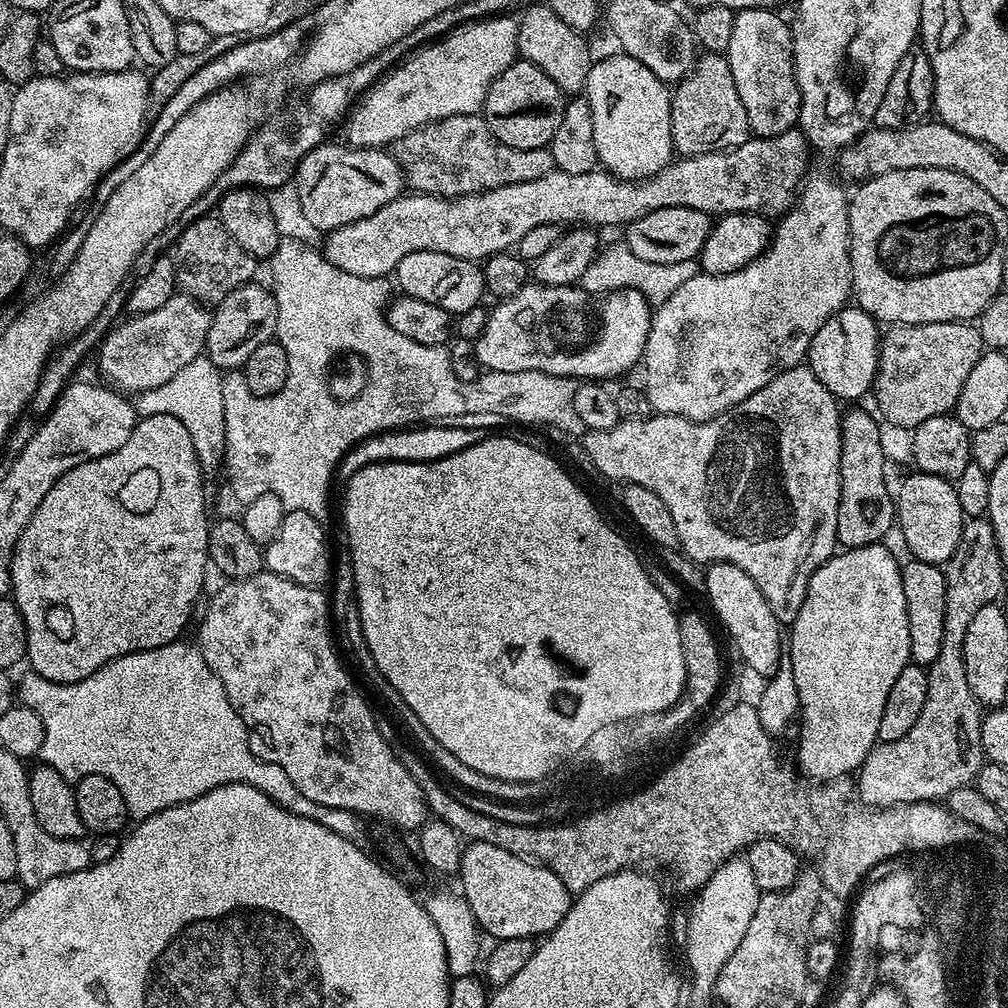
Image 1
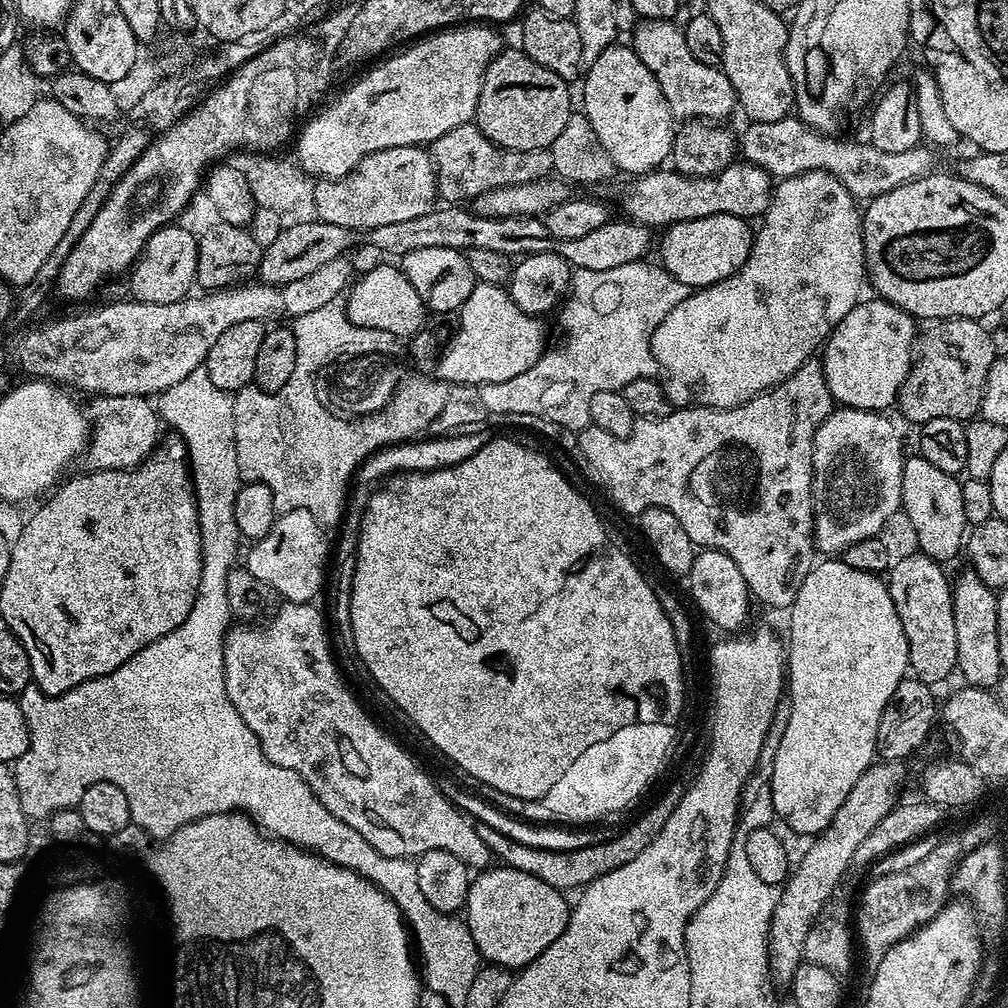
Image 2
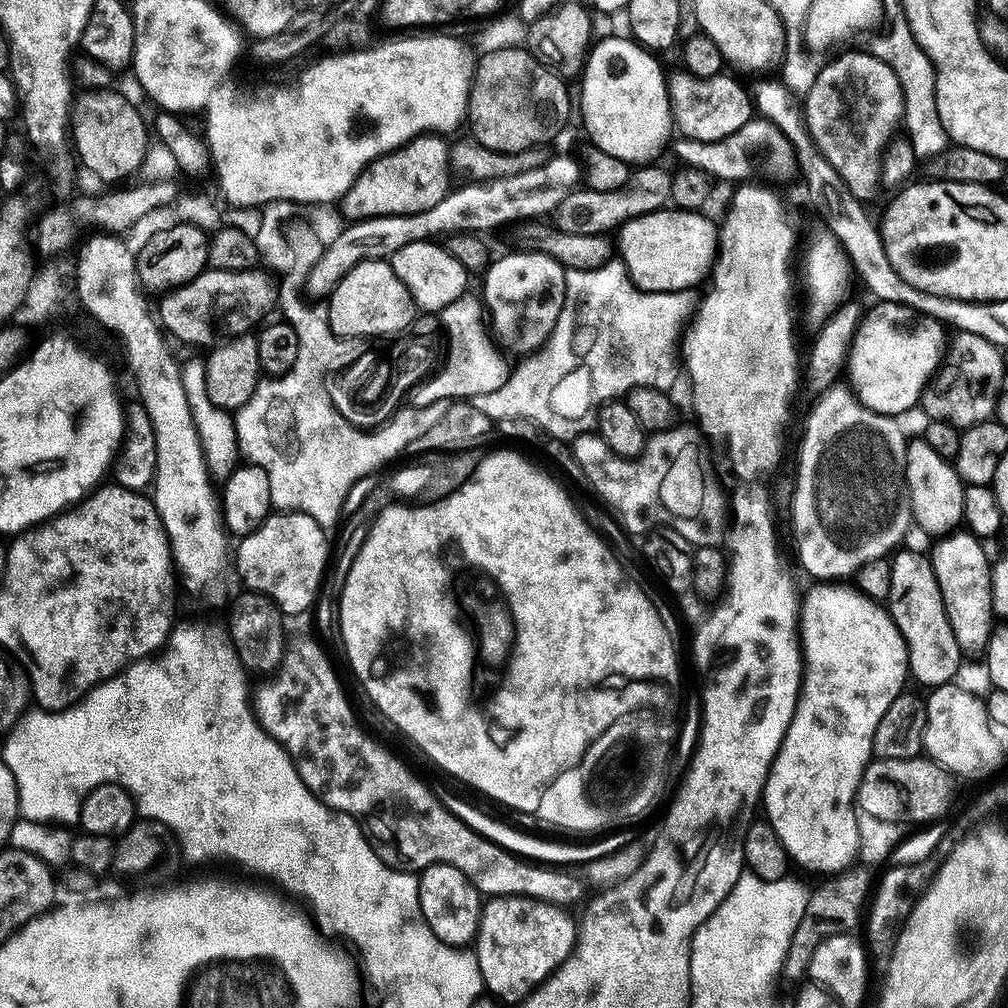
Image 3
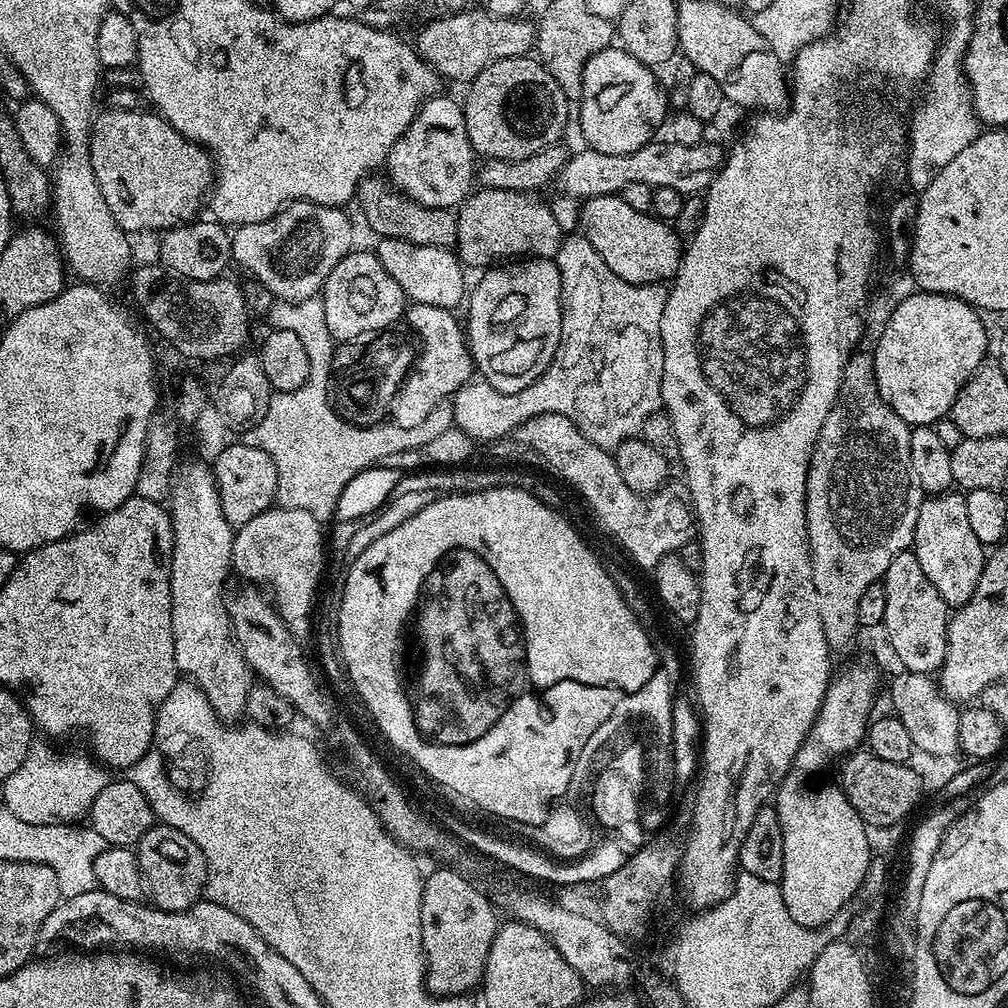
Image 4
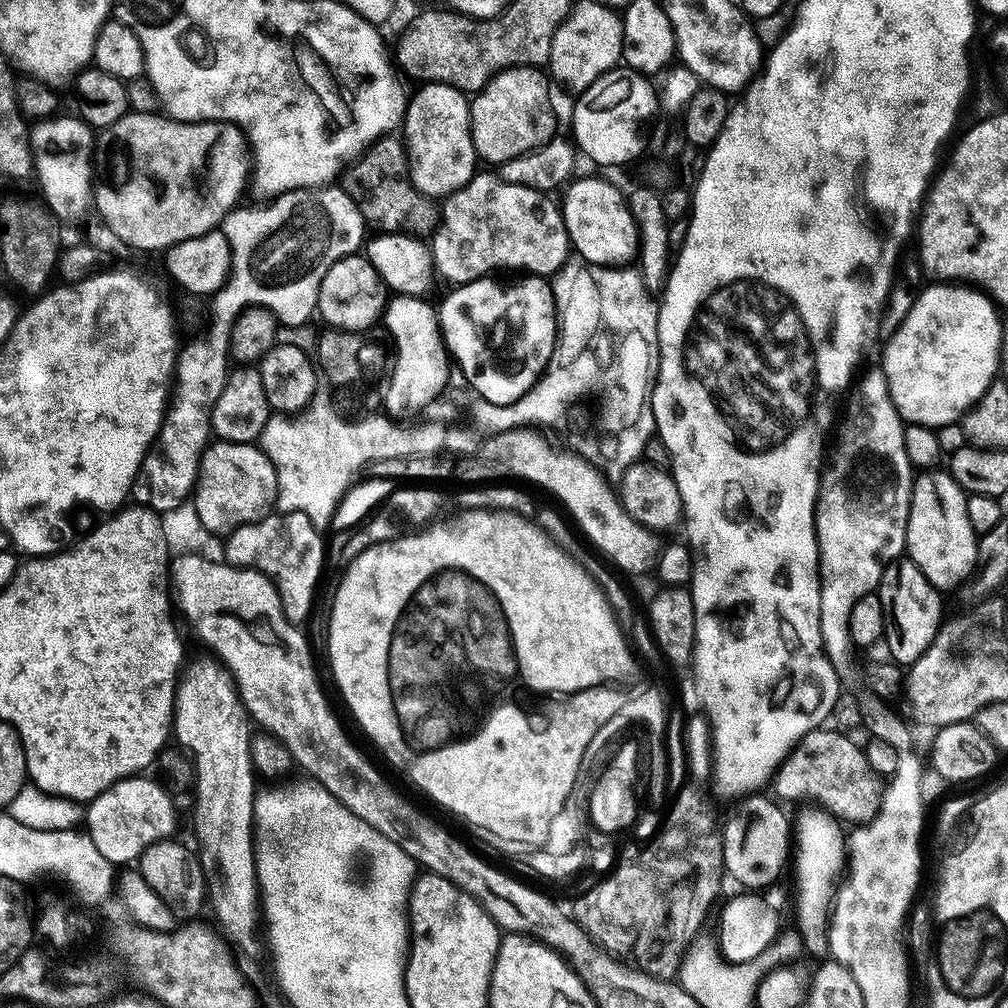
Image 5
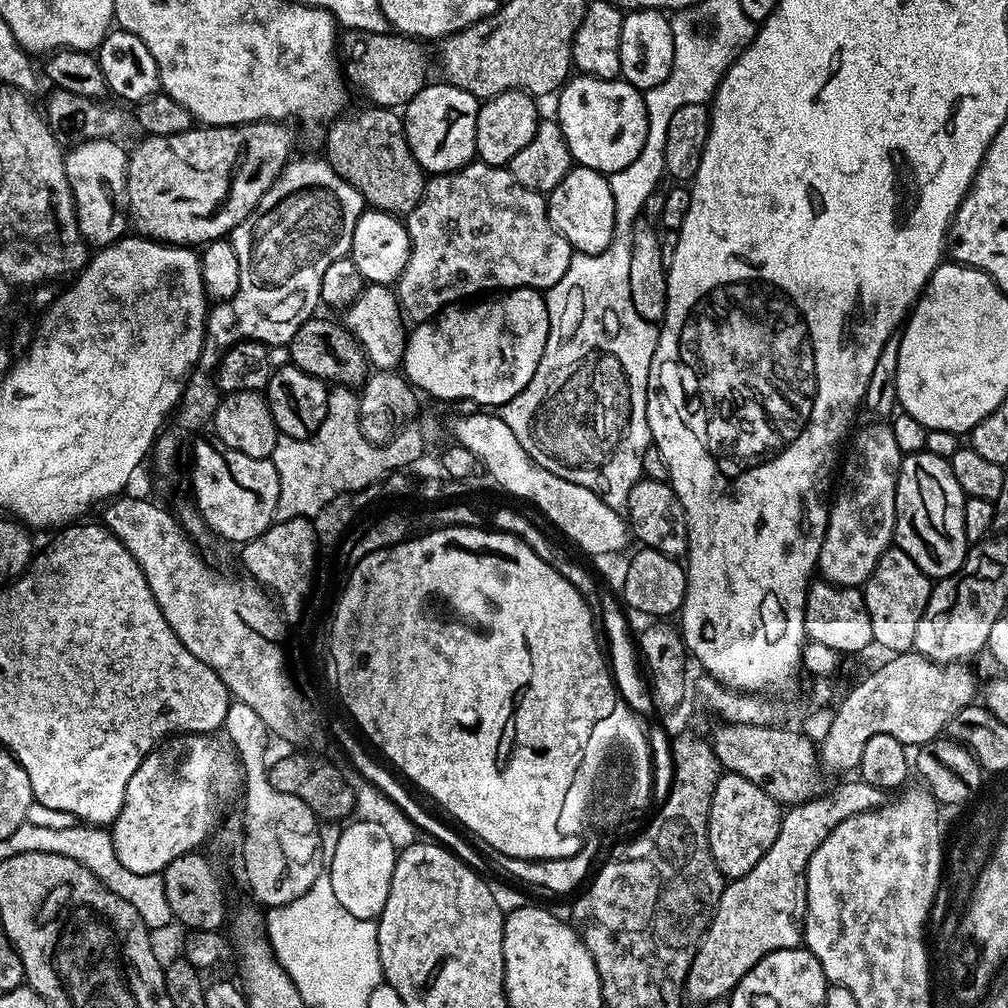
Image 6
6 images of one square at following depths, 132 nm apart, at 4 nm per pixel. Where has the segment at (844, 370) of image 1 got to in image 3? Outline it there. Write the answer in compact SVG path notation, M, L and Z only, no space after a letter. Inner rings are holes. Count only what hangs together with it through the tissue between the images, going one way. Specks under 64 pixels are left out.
M876 302L873 305L869 312L867 309L863 313L860 325L852 335L852 346L848 350L846 361L846 380L867 408L883 416L900 418L903 417L903 412L908 412L915 404L917 407L921 403L934 373L941 367L946 356L946 328L934 318L904 304Z

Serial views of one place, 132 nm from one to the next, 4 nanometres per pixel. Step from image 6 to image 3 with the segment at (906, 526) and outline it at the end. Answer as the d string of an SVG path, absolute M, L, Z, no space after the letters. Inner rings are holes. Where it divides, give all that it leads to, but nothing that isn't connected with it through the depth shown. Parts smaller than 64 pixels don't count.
M953 530L937 539L930 551L934 578L938 578L938 590L942 590L942 606L946 606L946 618L950 618L950 630L958 638L961 653L983 653L994 631L992 614L992 564L984 553L981 537L967 530Z

